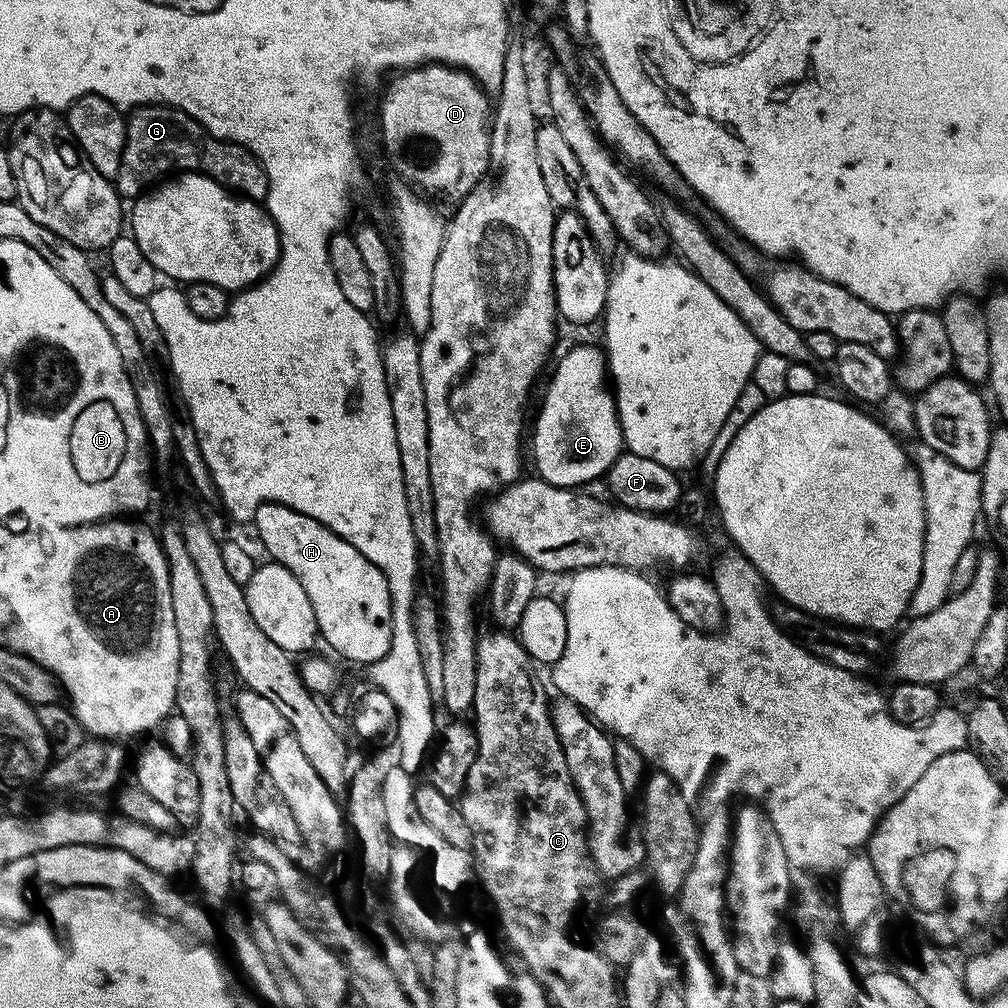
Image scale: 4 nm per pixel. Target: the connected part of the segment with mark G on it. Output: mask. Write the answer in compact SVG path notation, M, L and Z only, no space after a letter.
M137 105L133 109L126 120L127 140L124 143L122 163L114 181L120 198L126 198L128 202L135 201L154 182L152 180L160 170L166 172L179 165L182 170L200 171L253 201L262 202L267 199L268 175L265 174L263 164L247 148L207 135L192 116L172 105Z

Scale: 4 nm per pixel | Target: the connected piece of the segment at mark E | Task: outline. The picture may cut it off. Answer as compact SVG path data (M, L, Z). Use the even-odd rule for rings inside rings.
M588 344L572 348L557 362L556 369L552 372L552 381L544 392L540 413L536 416L536 433L532 436L532 456L536 459L535 475L559 488L576 490L588 486L584 484L599 476L601 479L624 448L620 415L616 412L616 397L606 371L606 356L599 347L596 348L591 348Z

